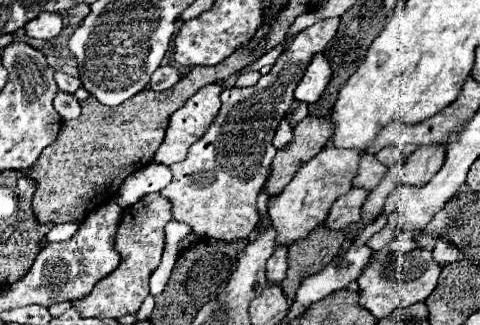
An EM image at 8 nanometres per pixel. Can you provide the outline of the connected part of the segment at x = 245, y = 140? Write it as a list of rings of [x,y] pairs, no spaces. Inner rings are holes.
[[[340,17],[324,19],[302,33],[286,47],[286,51],[272,65],[268,75],[262,75],[260,81],[252,87],[230,87],[224,89],[220,99],[222,107],[210,125],[210,129],[196,141],[184,161],[172,165],[172,181],[160,191],[172,203],[172,219],[188,223],[192,233],[198,237],[214,237],[224,241],[234,241],[248,237],[258,223],[256,197],[262,191],[270,163],[276,155],[272,137],[278,123],[286,117],[290,105],[296,101],[294,89],[304,75],[304,67],[314,53],[324,51],[328,41],[336,35]]]

